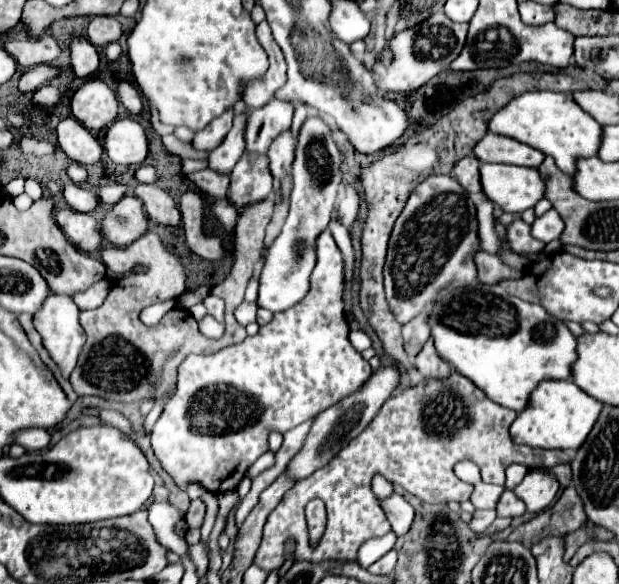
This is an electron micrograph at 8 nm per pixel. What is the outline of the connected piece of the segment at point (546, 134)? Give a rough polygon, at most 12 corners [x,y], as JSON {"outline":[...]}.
{"outline":[[571,94],[513,98],[489,130],[553,156],[569,176],[597,156],[601,124]]}

